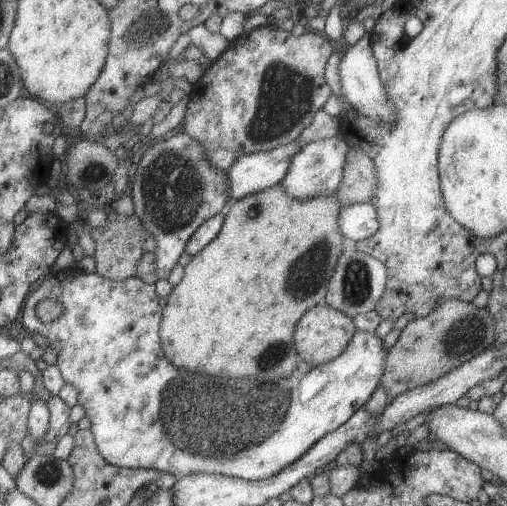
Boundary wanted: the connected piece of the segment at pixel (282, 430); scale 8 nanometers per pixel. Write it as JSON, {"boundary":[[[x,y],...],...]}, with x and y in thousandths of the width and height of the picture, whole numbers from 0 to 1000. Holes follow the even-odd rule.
{"boundary":[[[132,528],[101,540],[83,561],[55,589],[43,613],[39,640],[57,654],[87,664],[97,684],[114,698],[112,717],[122,729],[124,745],[132,759],[146,761],[158,777],[156,798],[168,808],[168,820],[181,832],[181,850],[189,864],[189,877],[199,899],[225,921],[241,925],[286,925],[292,929],[314,929],[333,933],[347,945],[377,937],[432,937],[479,949],[517,949],[535,943],[554,929],[584,913],[627,868],[637,860],[653,856],[675,836],[680,836],[718,796],[728,789],[736,771],[750,759],[750,745],[757,733],[757,706],[761,696],[753,692],[751,672],[738,658],[728,660],[700,652],[688,682],[663,708],[645,717],[619,723],[609,737],[596,737],[582,727],[570,745],[552,749],[542,757],[531,755],[511,761],[507,753],[479,753],[479,749],[430,747],[408,739],[387,739],[385,735],[357,729],[333,713],[320,684],[318,646],[323,619],[314,603],[314,583],[306,575],[306,563],[298,563],[274,547],[249,551],[247,555],[223,555],[203,547],[189,536],[168,540],[156,530]],[[89,589],[101,589],[122,599],[126,617],[107,638],[91,640],[75,626],[75,603]]]}

